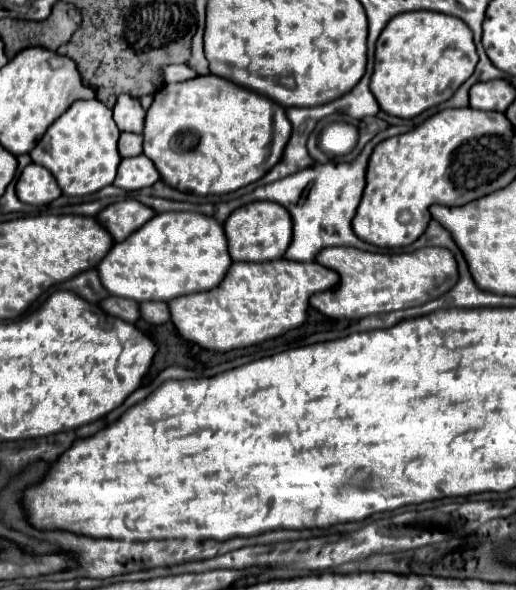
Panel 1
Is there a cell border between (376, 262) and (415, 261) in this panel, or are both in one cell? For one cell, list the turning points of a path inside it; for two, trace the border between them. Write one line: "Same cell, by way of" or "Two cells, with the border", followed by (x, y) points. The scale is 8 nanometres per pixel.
Same cell, by way of (395, 269)

